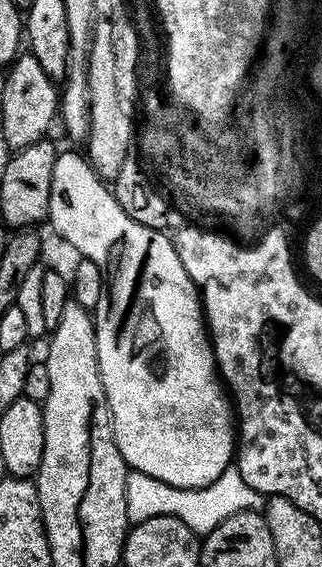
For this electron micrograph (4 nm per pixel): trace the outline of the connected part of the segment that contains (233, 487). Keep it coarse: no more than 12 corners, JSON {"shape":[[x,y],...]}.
{"shape":[[235,467],[204,489],[129,472],[129,522],[170,515],[207,535],[238,511],[263,510]]}

